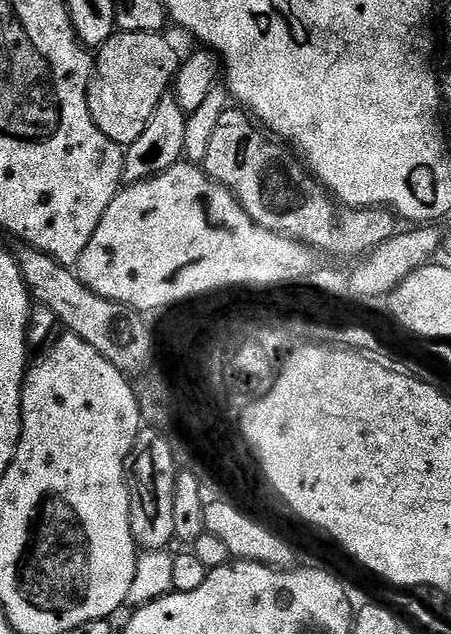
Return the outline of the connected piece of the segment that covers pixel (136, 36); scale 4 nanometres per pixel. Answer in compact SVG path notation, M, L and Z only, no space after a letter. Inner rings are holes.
M116 30L94 56L91 83L87 86L89 113L97 129L114 143L129 145L137 141L145 125L149 125L157 101L172 86L181 59L175 56L170 41L163 37L154 31Z

